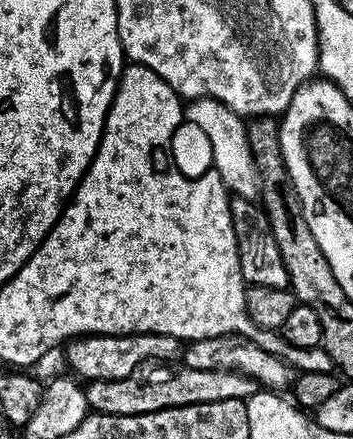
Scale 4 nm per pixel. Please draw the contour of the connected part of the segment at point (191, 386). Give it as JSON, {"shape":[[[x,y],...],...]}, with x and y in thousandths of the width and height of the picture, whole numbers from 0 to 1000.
{"shape":[[[433,829],[374,861],[252,870],[241,879],[241,900],[255,936],[326,948],[394,948],[473,929],[598,920],[609,911],[691,911],[728,895],[731,886],[714,861],[671,843],[530,838],[521,829]]]}

